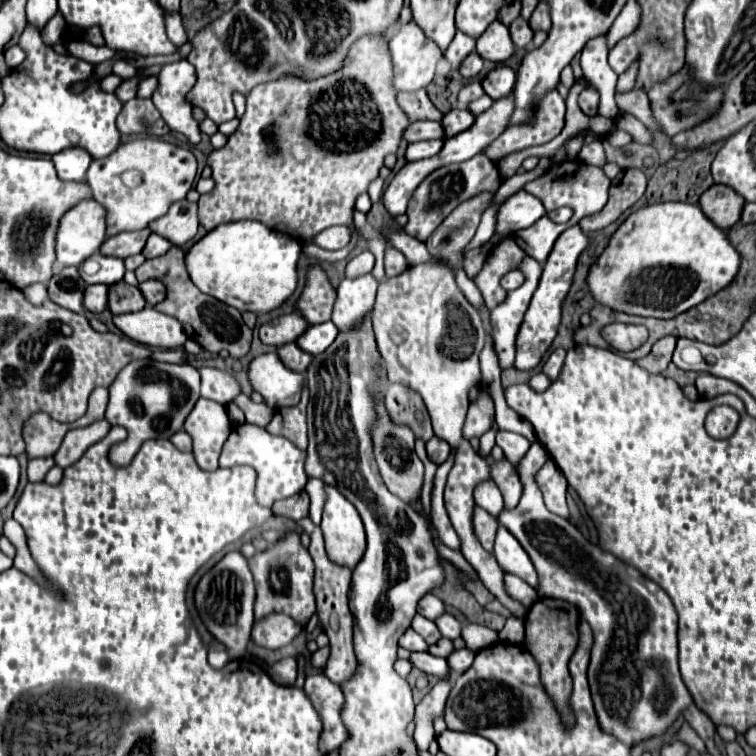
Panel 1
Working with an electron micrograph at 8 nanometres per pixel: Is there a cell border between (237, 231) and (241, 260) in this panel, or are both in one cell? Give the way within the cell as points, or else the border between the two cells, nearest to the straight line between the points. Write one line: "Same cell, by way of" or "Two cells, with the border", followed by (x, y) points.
Same cell, by way of (242, 246)

